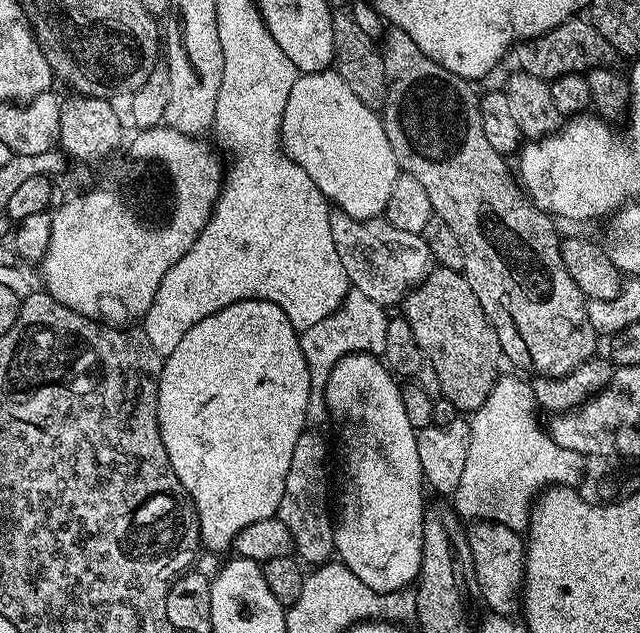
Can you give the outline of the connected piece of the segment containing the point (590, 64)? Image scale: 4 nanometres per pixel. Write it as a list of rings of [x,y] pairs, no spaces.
[[[575,16],[569,22],[560,24],[538,38],[527,38],[513,47],[512,58],[518,61],[517,69],[524,74],[531,74],[537,78],[553,80],[565,74],[585,74],[588,70],[595,70],[597,66],[607,65],[615,57],[616,51],[610,47],[608,40],[596,32],[596,28],[589,20]]]

